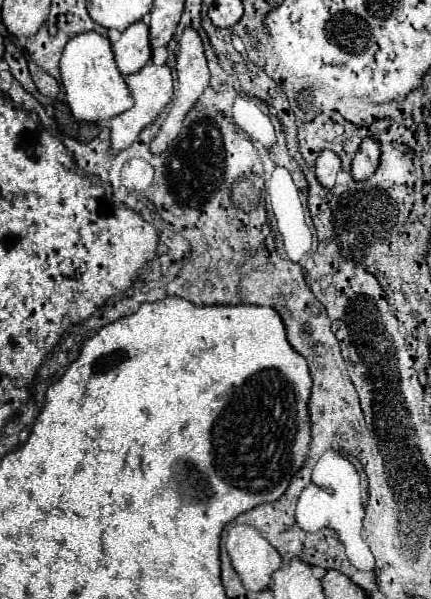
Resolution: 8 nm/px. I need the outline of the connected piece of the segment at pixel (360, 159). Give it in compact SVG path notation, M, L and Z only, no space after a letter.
M366 137L352 161L352 169L350 169L352 179L354 181L368 179L378 169L378 163L380 163L380 145L376 139Z

